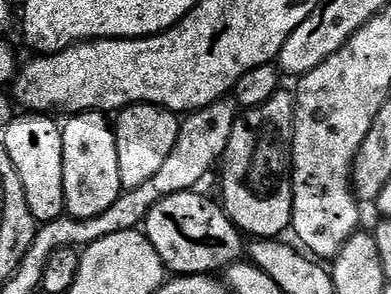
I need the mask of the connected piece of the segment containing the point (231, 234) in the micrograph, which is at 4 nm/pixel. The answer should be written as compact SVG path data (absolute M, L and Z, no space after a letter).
M184 190L159 200L145 218L143 233L155 252L159 252L166 271L177 276L213 276L228 270L233 263L243 258L242 232L216 201L213 203L211 199L204 198L201 192Z

